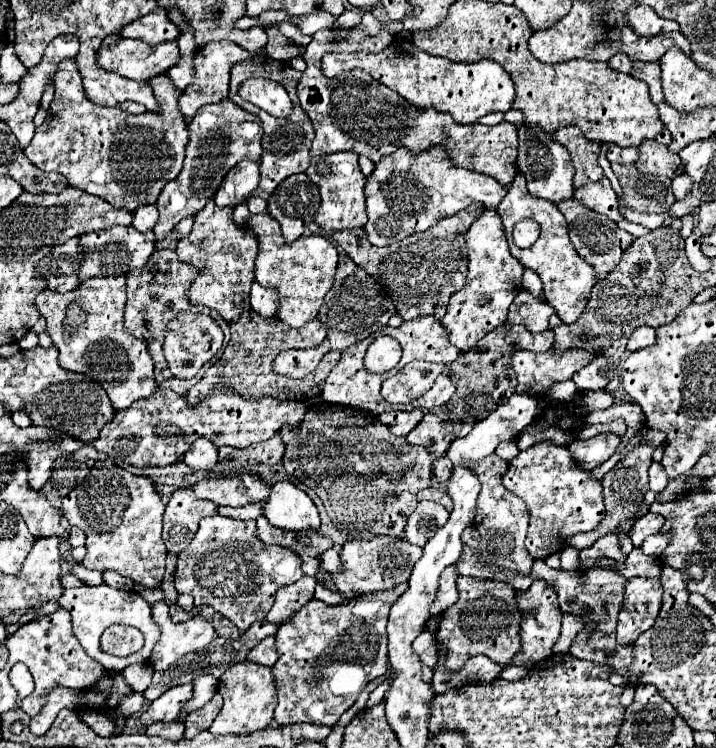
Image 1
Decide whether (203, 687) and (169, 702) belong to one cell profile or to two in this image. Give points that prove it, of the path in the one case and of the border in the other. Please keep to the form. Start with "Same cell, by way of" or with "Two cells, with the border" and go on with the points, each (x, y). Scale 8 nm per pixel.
Two cells, with the border (180, 720), (185, 704), (187, 704), (187, 702), (190, 702), (193, 699), (193, 682)

